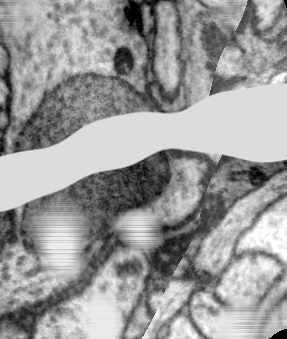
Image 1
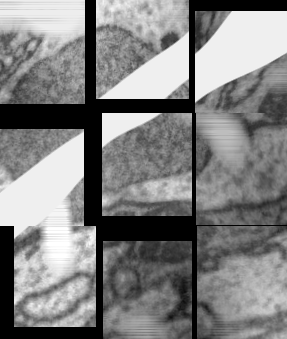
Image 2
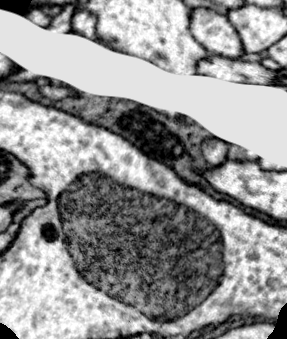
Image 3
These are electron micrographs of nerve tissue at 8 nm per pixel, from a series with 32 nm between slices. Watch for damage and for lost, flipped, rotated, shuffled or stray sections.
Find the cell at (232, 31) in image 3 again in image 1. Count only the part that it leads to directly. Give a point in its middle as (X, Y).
(245, 283)

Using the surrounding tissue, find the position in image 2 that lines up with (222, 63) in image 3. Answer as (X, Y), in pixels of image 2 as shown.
(157, 311)

